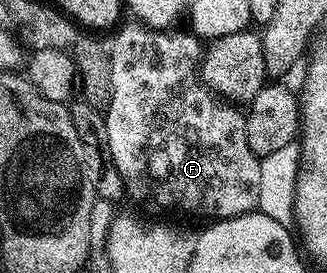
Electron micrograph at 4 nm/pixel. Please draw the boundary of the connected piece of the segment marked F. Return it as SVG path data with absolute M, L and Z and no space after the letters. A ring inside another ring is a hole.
M139 22L124 23L114 33L111 44L109 40L109 91L111 101L105 109L105 132L107 128L107 148L111 151L110 163L119 177L123 180L123 187L128 197L132 196L139 204L152 204L155 208L184 208L191 216L204 216L207 222L228 220L246 212L253 212L259 206L259 191L261 190L260 157L249 150L247 138L247 118L238 107L227 102L220 102L204 85L197 75L197 65L201 60L200 37L190 31L175 32L176 30L160 30L149 28Z

